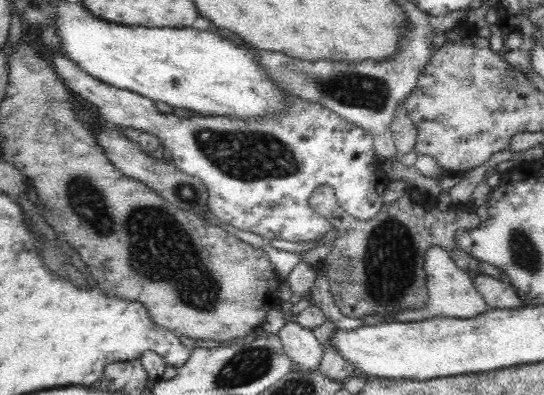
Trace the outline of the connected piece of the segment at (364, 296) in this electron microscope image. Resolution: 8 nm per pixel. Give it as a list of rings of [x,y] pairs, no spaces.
[[[318,186],[310,194],[309,206],[323,215],[338,233],[333,247],[322,260],[320,268],[327,276],[335,304],[346,317],[364,315],[394,315],[402,309],[420,309],[427,305],[425,251],[432,246],[442,247],[462,271],[476,269],[510,284],[502,270],[485,265],[457,246],[458,231],[475,230],[483,226],[475,206],[452,203],[446,211],[438,210],[435,197],[428,199],[422,191],[405,191],[401,198],[386,203],[383,209],[367,221],[358,221],[339,205],[330,186]]]

